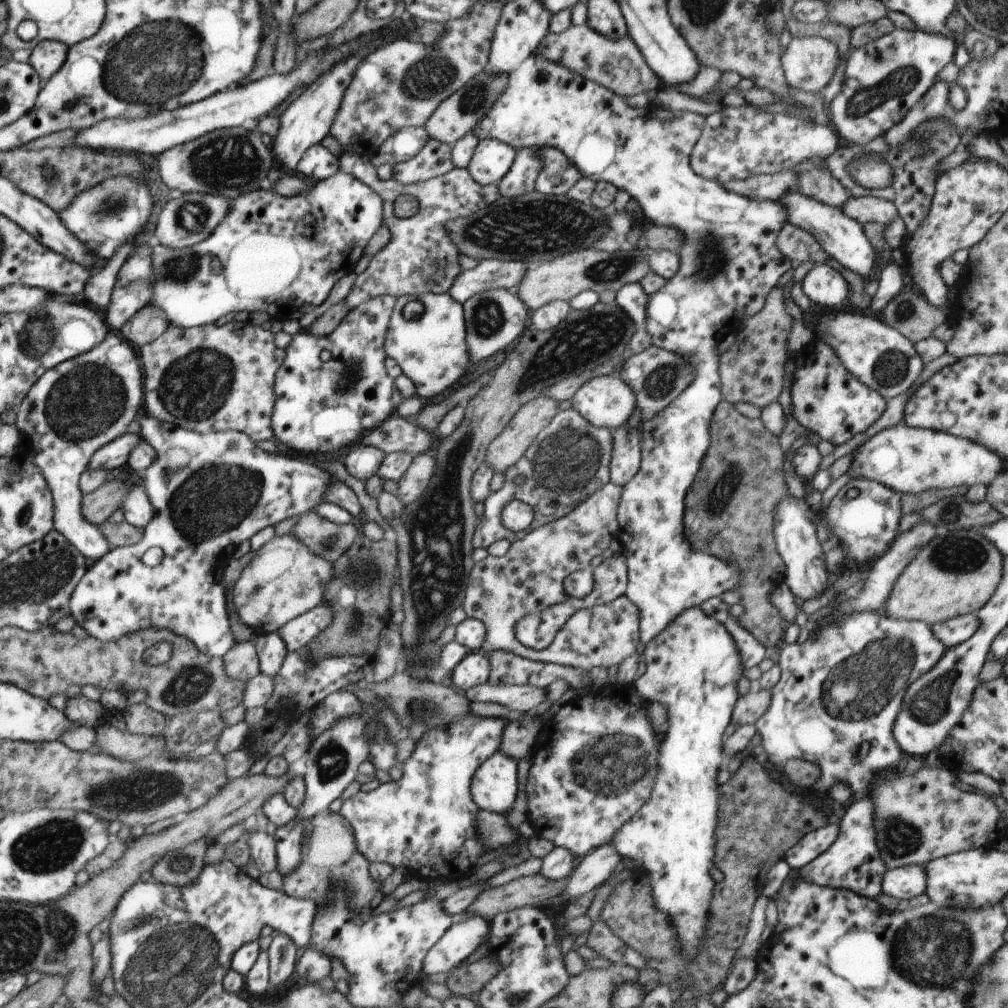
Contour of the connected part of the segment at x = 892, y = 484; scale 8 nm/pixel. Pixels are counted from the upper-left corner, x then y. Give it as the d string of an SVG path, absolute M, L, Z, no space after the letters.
M903 420L897 425L890 426L880 430L864 444L858 446L854 450L854 458L852 464L848 468L848 473L853 478L866 478L888 486L892 490L902 494L906 492L918 494L929 488L958 488L958 486L974 486L974 484L984 484L990 486L994 482L994 478L1003 472L1004 462L1002 456L994 454L992 450L966 440L966 438L956 438L951 434L940 432L932 429L921 429L918 427L908 426Z

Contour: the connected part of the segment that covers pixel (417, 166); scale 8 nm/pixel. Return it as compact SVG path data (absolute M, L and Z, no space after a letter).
M428 139L426 146L410 160L393 165L393 179L403 185L424 182L454 169L448 143Z

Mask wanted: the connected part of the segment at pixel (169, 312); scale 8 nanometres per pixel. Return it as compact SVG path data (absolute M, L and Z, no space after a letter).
M340 171L332 176L332 178L312 183L312 186L308 186L298 196L285 197L276 194L271 187L239 196L231 200L230 212L224 216L224 221L220 222L220 225L206 240L183 249L168 248L167 246L154 243L150 258L152 258L152 272L155 275L152 276L152 294L149 304L150 306L160 308L164 312L164 316L166 316L169 324L186 329L203 327L204 325L216 322L221 316L232 314L232 312L242 312L243 310L249 313L256 311L265 312L271 316L271 320L275 319L280 322L283 322L285 319L299 320L305 313L318 308L328 298L330 290L334 288L334 284L340 278L344 278L346 274L354 271L355 263L364 255L366 244L368 244L370 238L376 234L378 228L384 223L383 206L382 198L370 186L360 182L352 174L344 174L344 172Z

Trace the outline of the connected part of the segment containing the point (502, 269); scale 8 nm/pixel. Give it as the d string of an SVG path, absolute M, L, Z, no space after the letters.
M482 259L475 268L463 270L456 276L449 294L456 302L464 304L478 292L490 288L517 289L528 269L526 262L520 260Z

